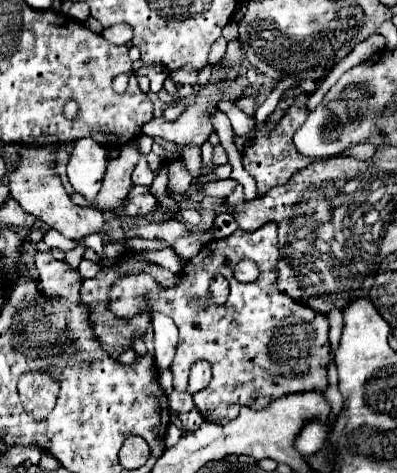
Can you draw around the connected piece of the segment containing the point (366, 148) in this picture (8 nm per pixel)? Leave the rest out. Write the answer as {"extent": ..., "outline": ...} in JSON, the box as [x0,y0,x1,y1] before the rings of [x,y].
{"extent":[345,141,375,159],"outline":[[[369,141],[351,145],[351,147],[345,151],[345,155],[355,157],[355,159],[369,159],[369,157],[373,157],[373,153],[375,153],[375,147],[373,147]]]}

